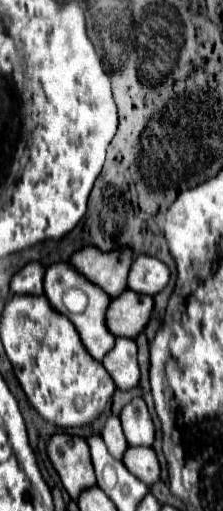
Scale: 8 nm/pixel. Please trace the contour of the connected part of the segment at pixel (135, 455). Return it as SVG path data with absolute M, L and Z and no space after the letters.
M127 448L123 454L123 464L133 476L137 476L147 486L159 480L161 470L153 448Z

